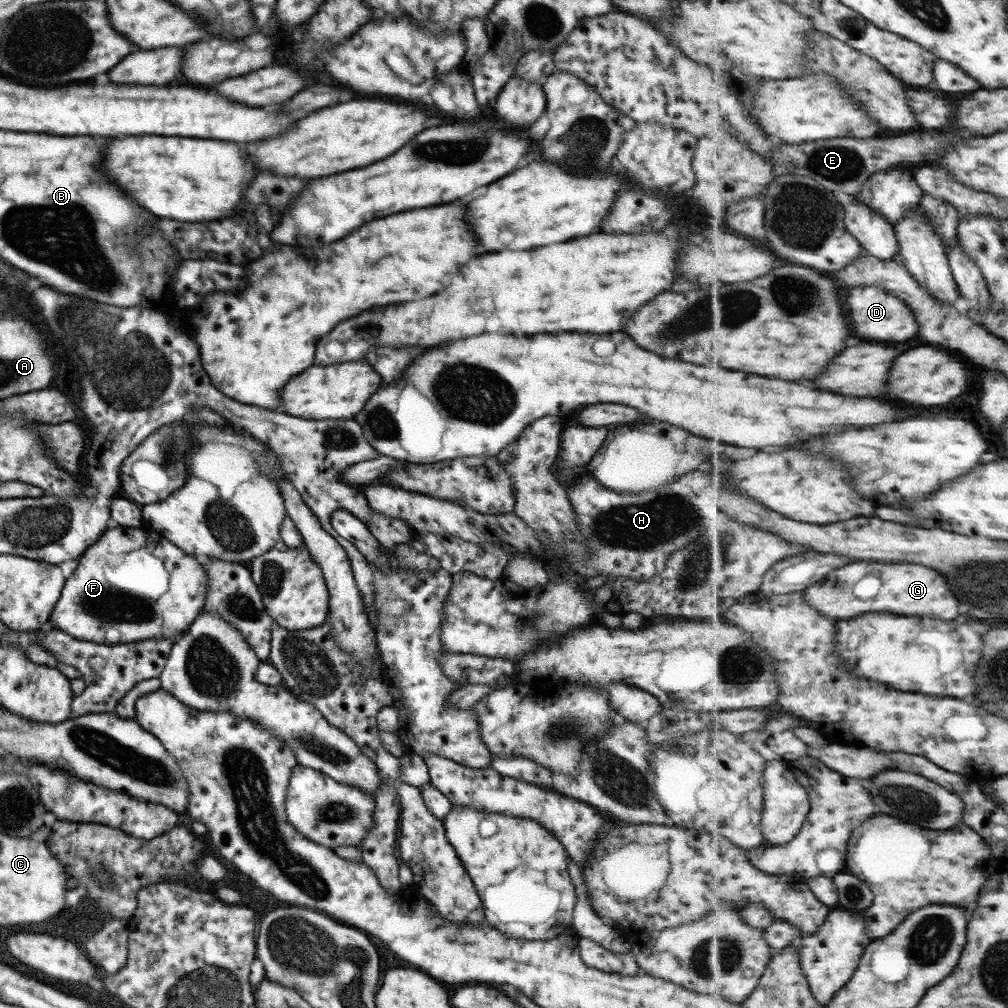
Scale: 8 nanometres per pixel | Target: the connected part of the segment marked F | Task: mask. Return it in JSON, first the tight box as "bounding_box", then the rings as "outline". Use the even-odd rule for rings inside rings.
{"bounding_box":[48,524,207,645],"outline":[[[115,524],[106,528],[77,559],[77,568],[64,579],[59,598],[48,620],[54,624],[55,630],[64,632],[75,640],[97,644],[116,645],[159,637],[173,637],[176,640],[202,612],[207,588],[207,573],[199,558],[185,554],[163,536],[151,533],[147,528]]]}

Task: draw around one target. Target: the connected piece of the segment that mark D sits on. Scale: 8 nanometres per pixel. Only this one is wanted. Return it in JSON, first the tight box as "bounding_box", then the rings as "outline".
{"bounding_box":[847,286,919,342],"outline":[[[858,286],[848,292],[847,303],[851,311],[853,334],[877,342],[905,342],[919,332],[917,315],[903,299],[889,293],[880,286]]]}

